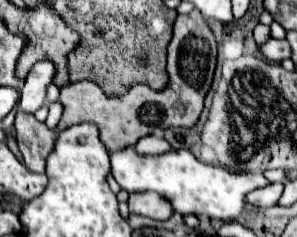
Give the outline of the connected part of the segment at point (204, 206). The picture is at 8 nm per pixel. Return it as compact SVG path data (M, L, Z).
M127 147L125 151L111 153L111 173L115 175L115 181L125 189L127 193L137 191L155 191L167 201L171 201L175 213L203 213L213 219L231 221L237 219L245 205L245 195L253 189L265 187L271 181L265 179L263 173L221 173L221 167L205 165L201 163L189 149L169 151L159 157L143 157L137 155L133 147Z

